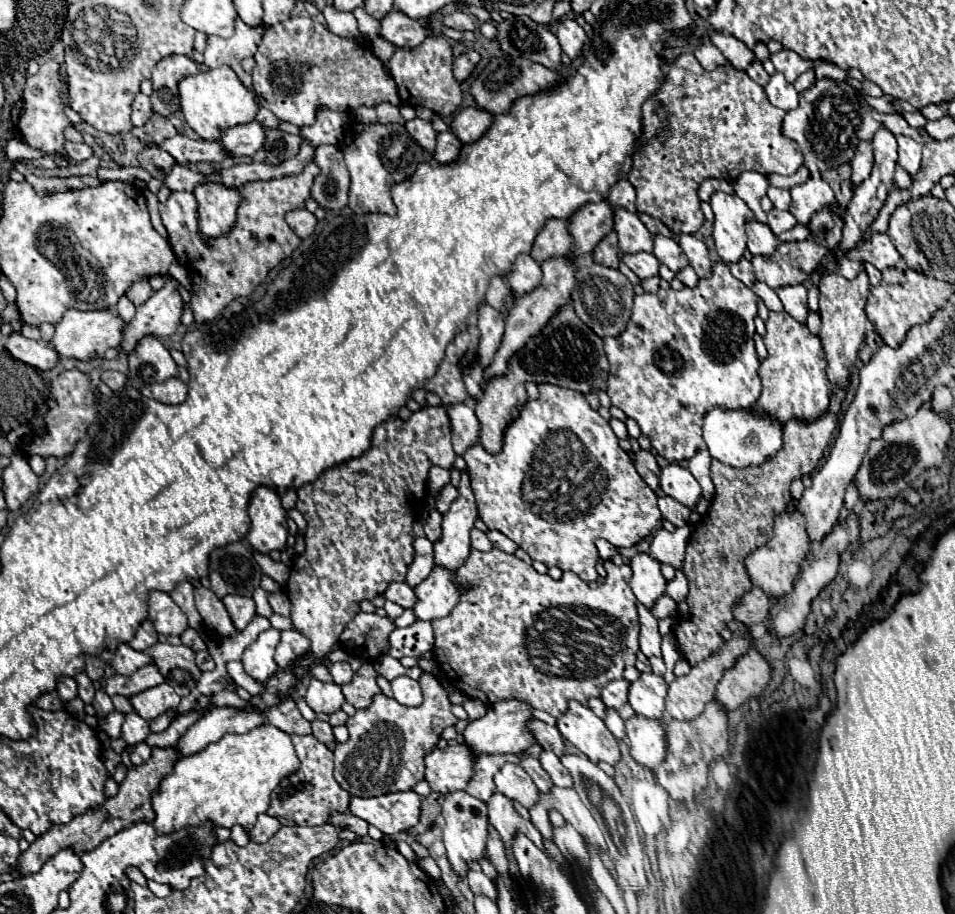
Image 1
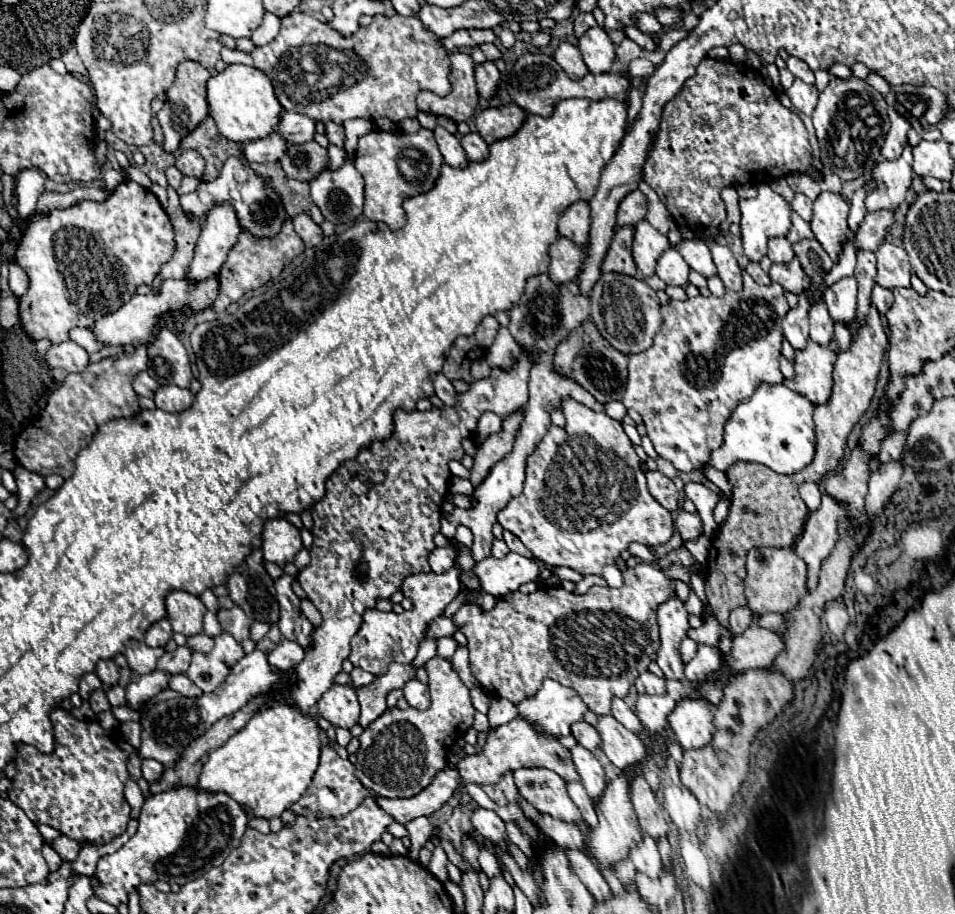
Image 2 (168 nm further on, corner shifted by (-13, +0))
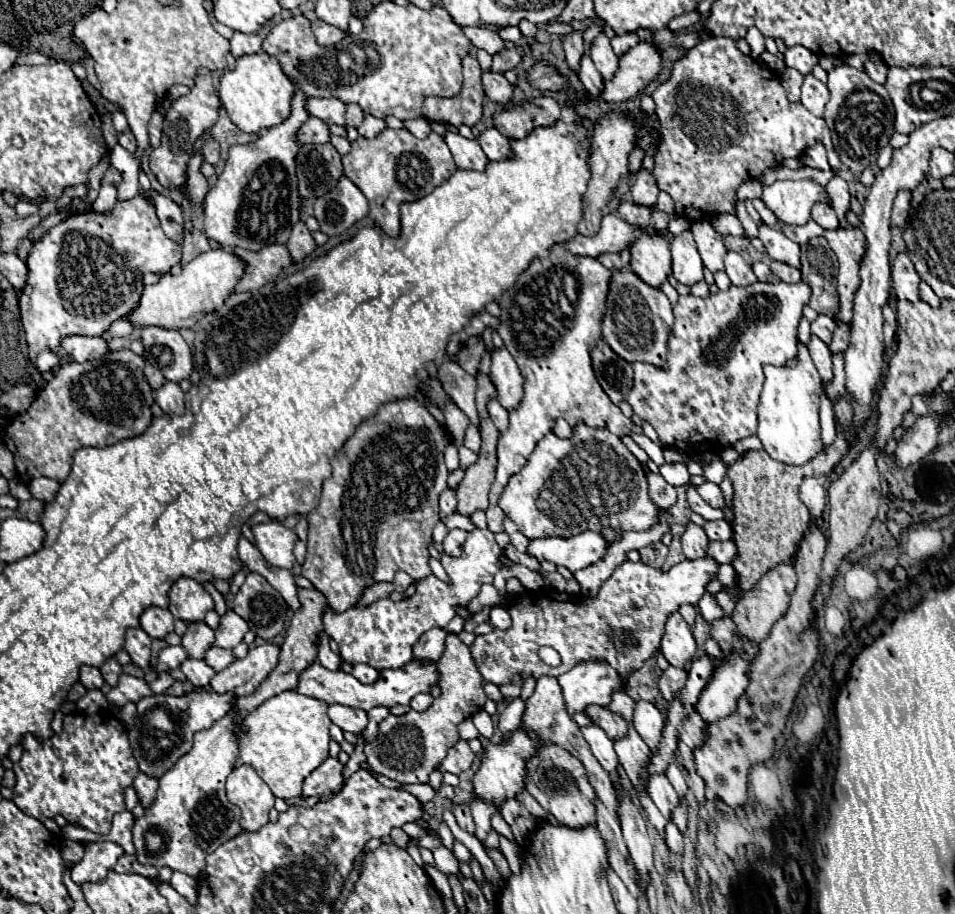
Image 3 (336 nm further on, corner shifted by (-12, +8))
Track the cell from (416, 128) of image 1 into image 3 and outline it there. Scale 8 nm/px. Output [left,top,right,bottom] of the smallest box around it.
[443,131,489,171]

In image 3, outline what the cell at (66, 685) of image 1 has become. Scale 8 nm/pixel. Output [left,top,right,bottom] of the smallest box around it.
[81,665,103,689]

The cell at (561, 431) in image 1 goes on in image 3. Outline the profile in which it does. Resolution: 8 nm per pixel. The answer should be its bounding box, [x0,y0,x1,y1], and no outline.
[499,421,661,543]

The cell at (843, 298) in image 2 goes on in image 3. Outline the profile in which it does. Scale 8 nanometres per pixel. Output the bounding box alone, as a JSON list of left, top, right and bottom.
[829,325,849,353]

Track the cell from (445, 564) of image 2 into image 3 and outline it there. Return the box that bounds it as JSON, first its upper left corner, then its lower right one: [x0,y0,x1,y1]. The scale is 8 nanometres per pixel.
[443,529,467,557]

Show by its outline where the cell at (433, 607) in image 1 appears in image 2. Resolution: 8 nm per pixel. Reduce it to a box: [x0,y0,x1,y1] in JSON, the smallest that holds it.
[474,553,542,597]

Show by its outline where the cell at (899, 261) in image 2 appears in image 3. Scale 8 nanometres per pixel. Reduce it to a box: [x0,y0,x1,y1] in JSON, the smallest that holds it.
[891,253,919,301]

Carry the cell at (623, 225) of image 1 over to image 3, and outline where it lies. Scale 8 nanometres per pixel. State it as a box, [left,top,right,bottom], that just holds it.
[631,231,671,287]

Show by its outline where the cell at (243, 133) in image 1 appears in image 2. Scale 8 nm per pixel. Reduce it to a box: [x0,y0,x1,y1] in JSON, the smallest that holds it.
[276,111,316,143]

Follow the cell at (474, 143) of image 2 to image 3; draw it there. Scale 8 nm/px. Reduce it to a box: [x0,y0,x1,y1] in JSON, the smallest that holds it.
[477,129,511,161]

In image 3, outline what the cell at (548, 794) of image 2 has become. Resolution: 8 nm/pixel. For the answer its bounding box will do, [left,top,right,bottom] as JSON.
[525,745,595,827]

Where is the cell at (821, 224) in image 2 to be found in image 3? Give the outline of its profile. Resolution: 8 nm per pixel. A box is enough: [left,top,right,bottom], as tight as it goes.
[825,225,865,325]

